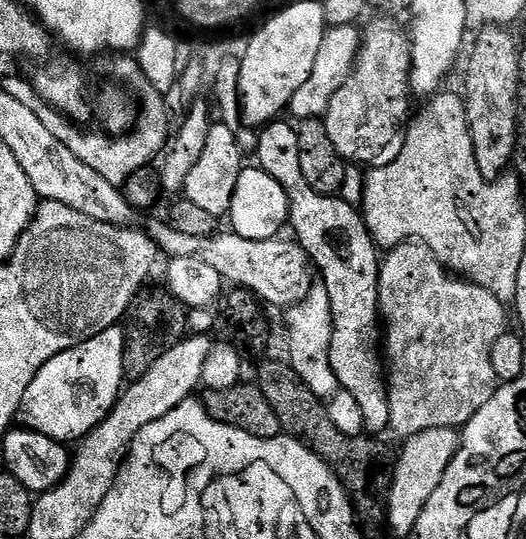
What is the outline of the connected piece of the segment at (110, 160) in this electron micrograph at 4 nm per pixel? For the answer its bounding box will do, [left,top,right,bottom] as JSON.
[76,90,168,186]

